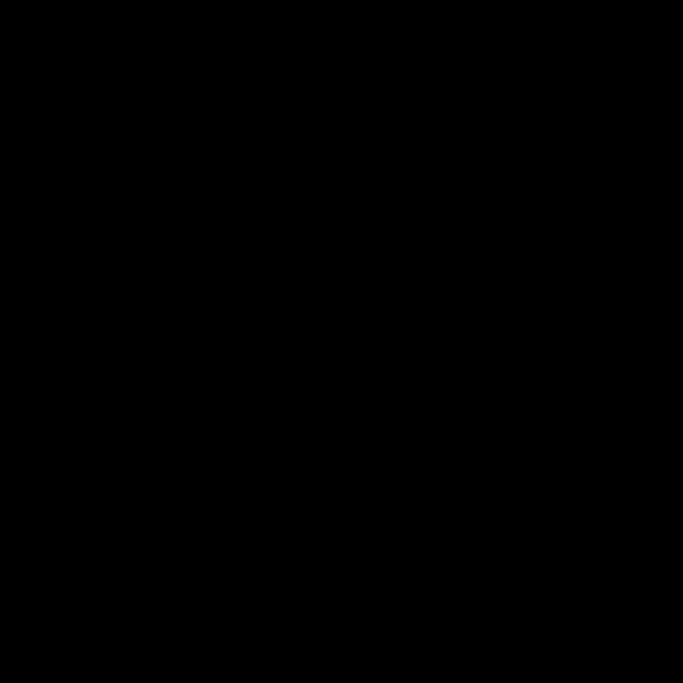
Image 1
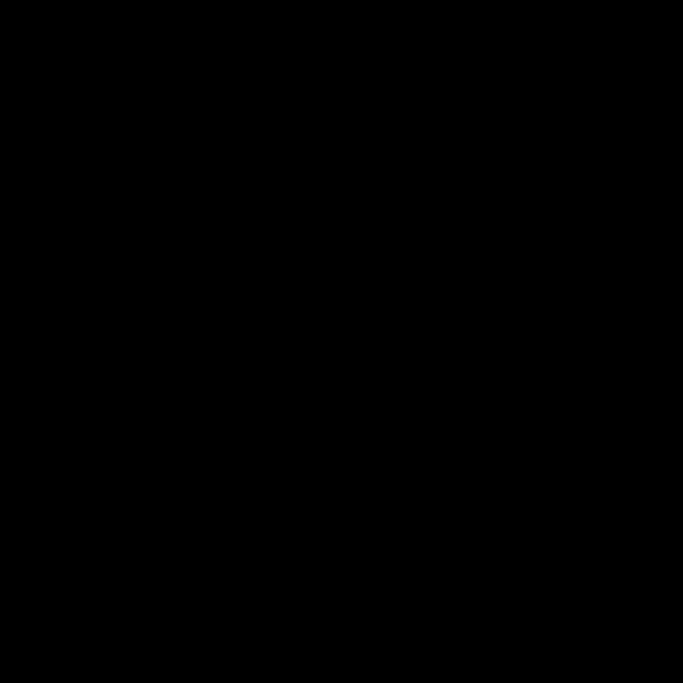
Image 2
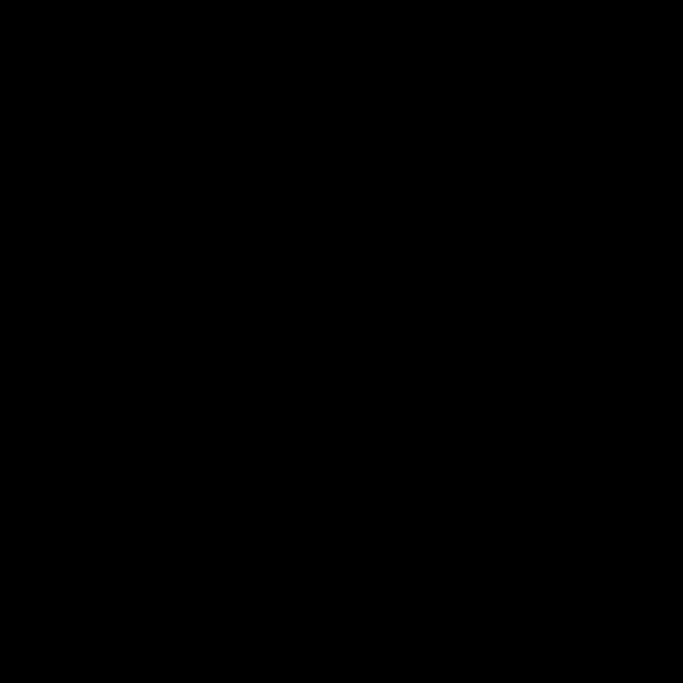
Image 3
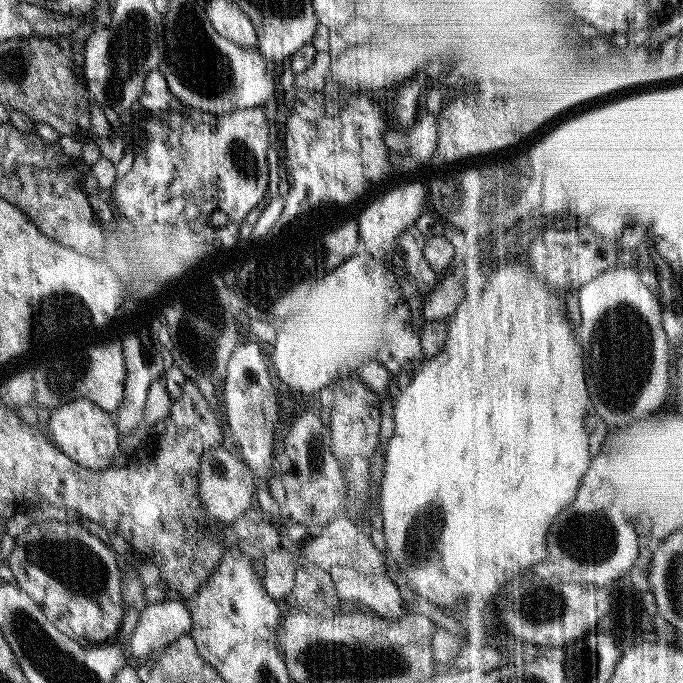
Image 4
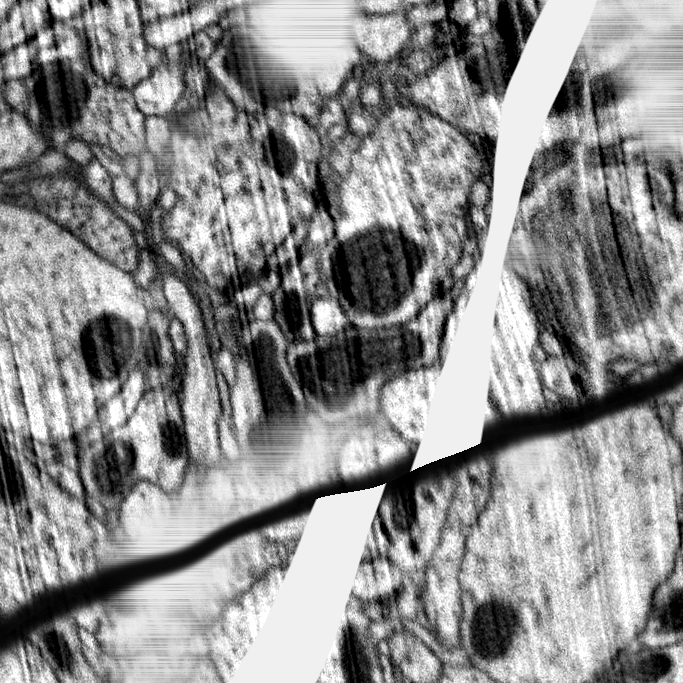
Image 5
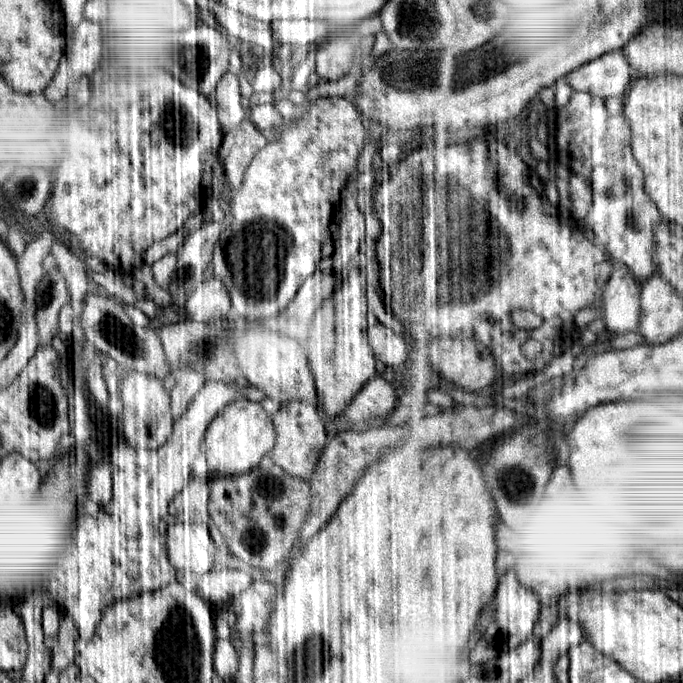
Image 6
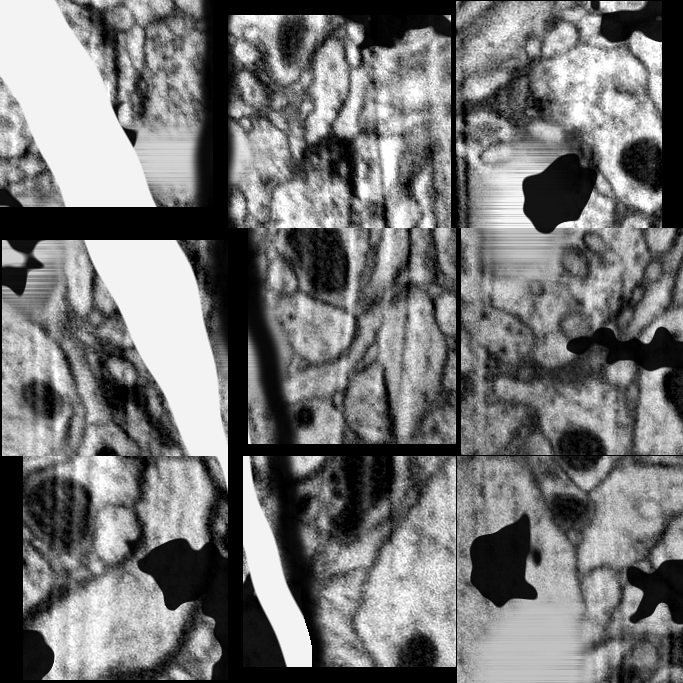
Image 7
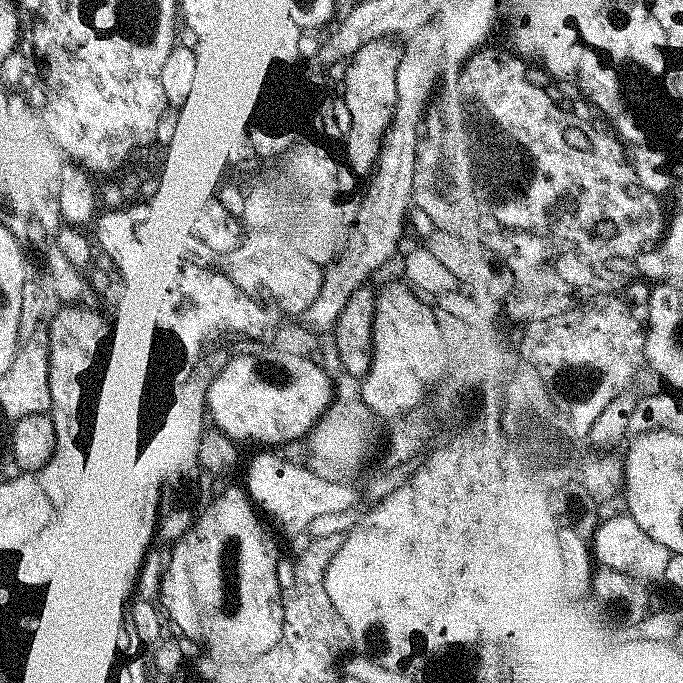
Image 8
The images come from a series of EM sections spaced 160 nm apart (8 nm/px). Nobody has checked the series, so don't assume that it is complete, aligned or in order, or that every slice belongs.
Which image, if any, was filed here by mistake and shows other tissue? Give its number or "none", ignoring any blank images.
none

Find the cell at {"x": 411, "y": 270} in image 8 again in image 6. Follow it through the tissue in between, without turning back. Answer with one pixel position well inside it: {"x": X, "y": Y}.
{"x": 392, "y": 351}

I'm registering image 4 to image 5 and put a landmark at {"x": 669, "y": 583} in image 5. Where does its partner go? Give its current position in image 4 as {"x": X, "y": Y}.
{"x": 573, "y": 520}

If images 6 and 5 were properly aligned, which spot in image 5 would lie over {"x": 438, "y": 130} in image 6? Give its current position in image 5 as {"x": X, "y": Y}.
{"x": 581, "y": 150}

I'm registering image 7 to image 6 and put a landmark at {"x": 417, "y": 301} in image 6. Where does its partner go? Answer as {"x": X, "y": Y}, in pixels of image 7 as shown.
{"x": 466, "y": 278}

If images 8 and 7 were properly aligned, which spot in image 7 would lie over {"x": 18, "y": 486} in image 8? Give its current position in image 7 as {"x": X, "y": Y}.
{"x": 102, "y": 580}

